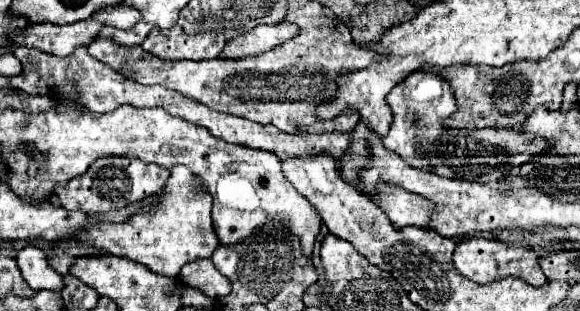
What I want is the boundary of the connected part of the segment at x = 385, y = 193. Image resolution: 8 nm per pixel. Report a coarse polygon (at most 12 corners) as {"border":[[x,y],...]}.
{"border":[[379,183],[369,199],[395,229],[429,229],[435,203]]}

